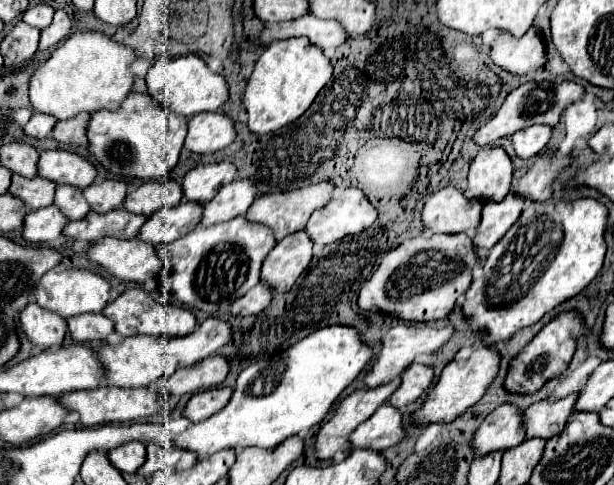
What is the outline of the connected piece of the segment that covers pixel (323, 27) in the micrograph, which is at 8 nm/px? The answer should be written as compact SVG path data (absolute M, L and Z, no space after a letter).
M299 17L293 21L281 23L277 29L265 27L263 33L257 37L259 43L269 45L273 39L289 39L289 37L307 37L311 45L329 49L339 47L345 43L345 33L335 25L335 21L319 21L317 17Z

